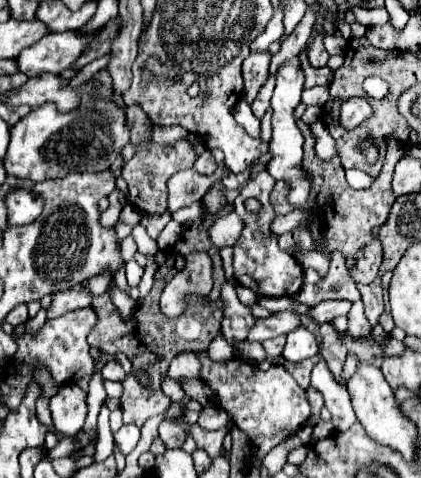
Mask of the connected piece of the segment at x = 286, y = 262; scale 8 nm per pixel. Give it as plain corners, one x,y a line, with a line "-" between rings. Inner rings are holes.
259,171
255,177
247,181
247,185
241,189
241,193
235,199
235,209
241,215
241,219
247,223
239,241
233,247
233,269
235,269
235,281
243,287
253,289
257,295
263,297
291,297
295,295
303,285
303,267
277,245
277,235
271,231
271,221
275,217
275,211
269,203
269,193
275,185
275,179
267,171
-
255,197
261,201
261,211
249,213
245,209
245,199

